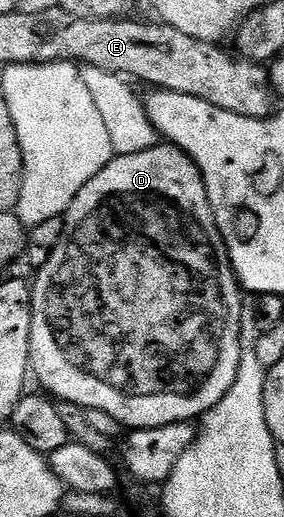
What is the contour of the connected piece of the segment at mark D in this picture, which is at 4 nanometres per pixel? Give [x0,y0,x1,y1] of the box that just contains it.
[30,143,246,431]

